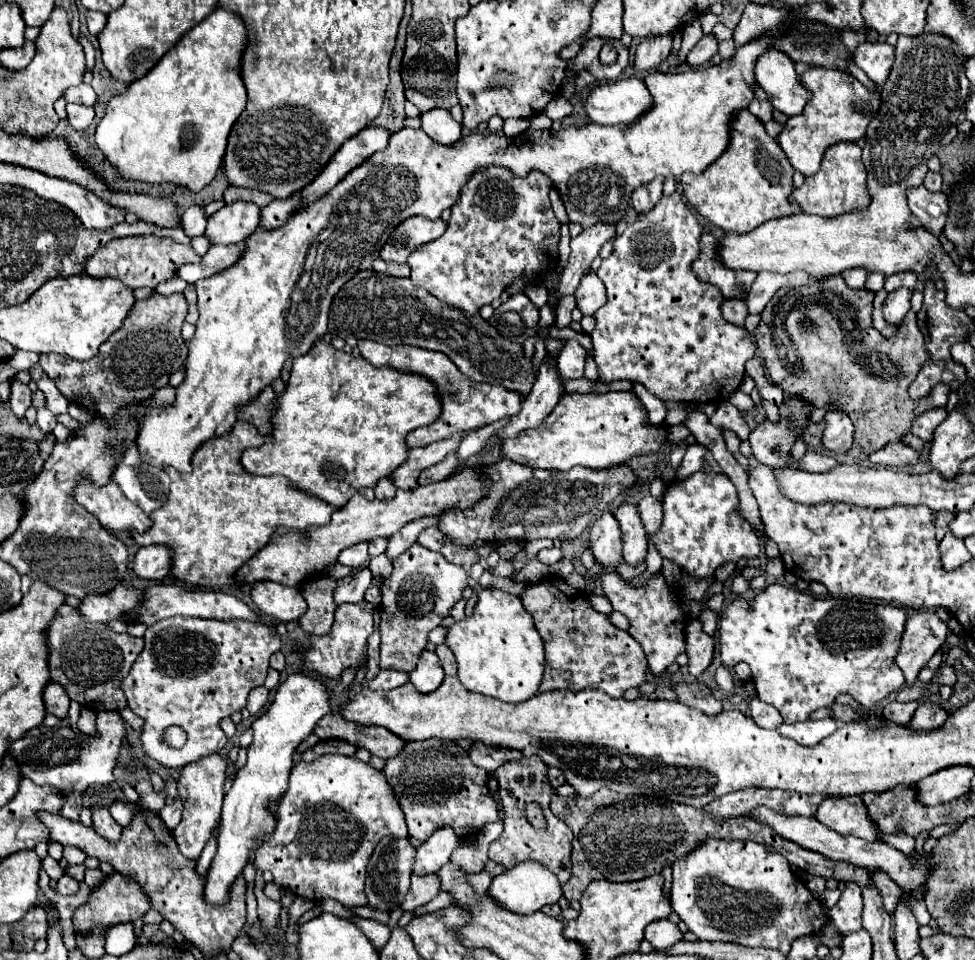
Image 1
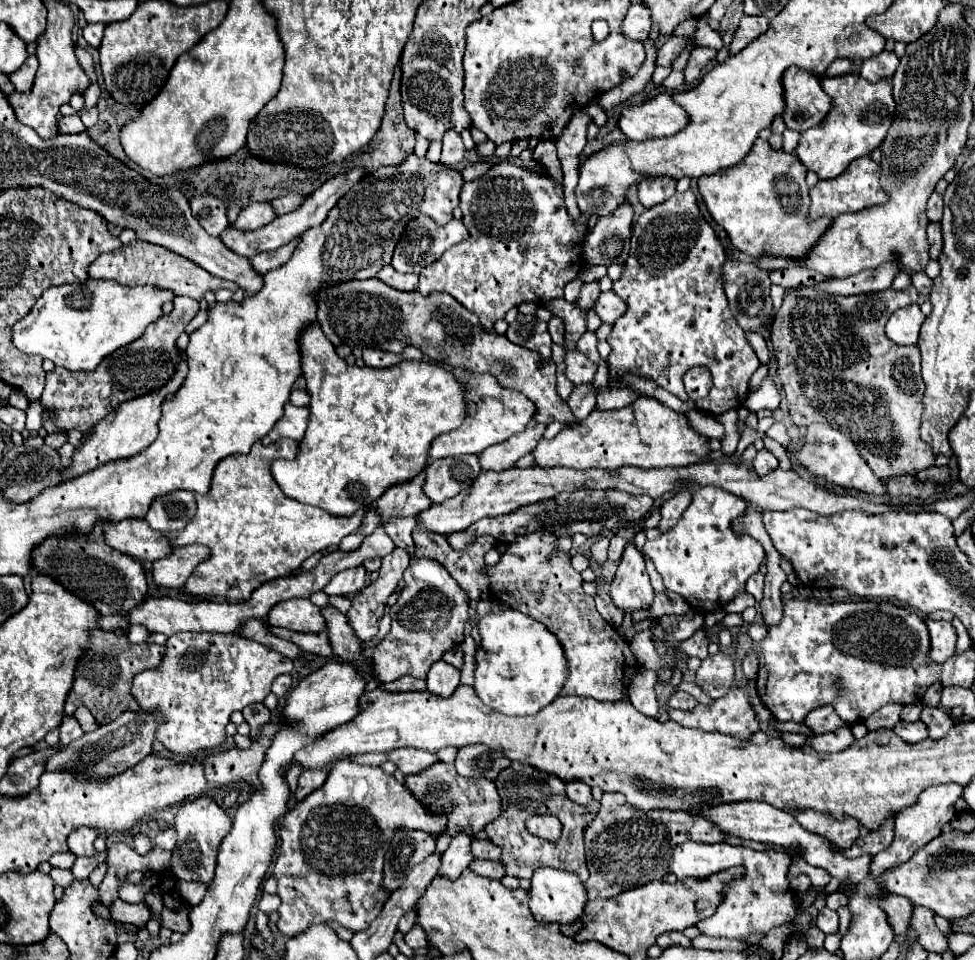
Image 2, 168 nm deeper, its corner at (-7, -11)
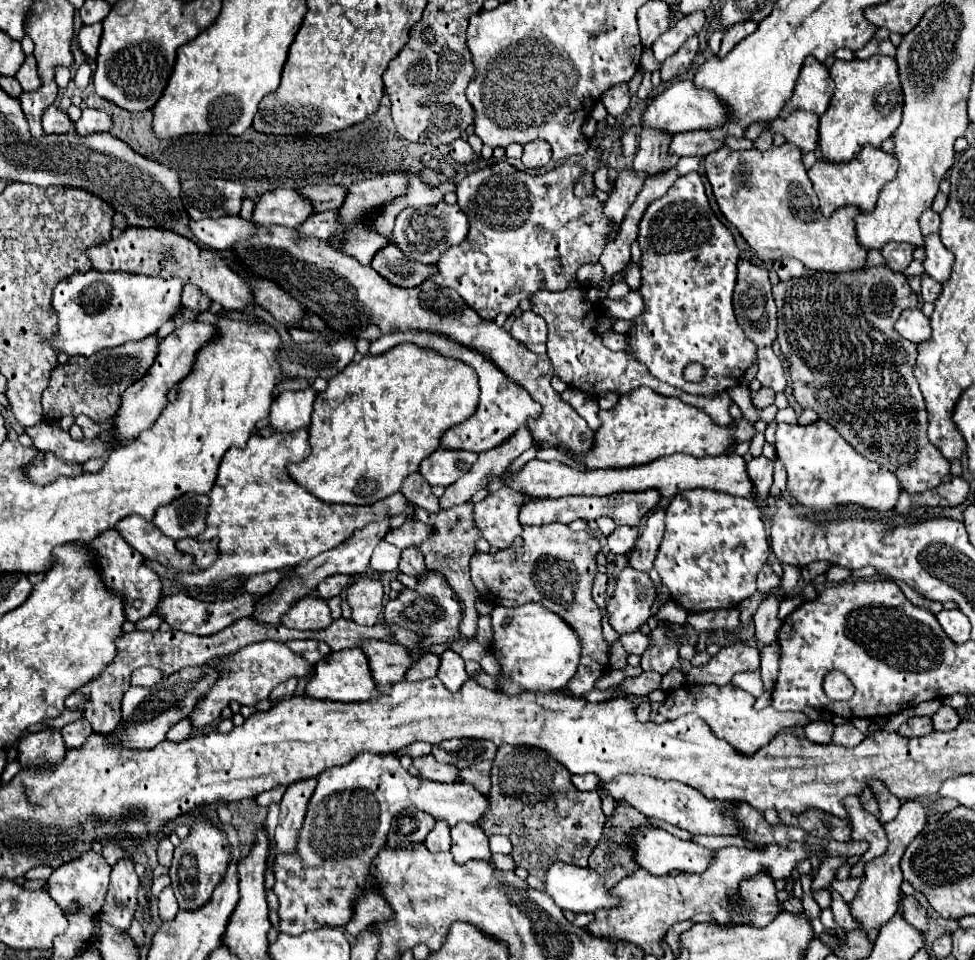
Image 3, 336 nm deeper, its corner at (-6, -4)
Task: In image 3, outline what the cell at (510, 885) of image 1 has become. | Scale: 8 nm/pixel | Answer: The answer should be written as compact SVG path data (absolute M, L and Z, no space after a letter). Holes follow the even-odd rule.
M552 864L544 880L546 892L552 900L570 912L598 912L618 904L604 888L604 878L590 868L574 864Z

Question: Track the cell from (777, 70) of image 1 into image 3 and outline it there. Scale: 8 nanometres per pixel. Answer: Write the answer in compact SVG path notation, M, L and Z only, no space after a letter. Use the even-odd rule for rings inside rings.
M808 56L802 64L794 96L782 108L780 118L790 116L790 112L794 110L808 110L814 112L816 116L822 116L832 100L832 94L834 94L834 80L830 78L828 68L814 56Z

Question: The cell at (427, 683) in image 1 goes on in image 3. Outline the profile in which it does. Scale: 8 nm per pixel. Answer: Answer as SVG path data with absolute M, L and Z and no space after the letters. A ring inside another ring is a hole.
M446 650L440 656L440 668L438 668L438 678L450 692L458 692L460 686L468 680L468 674L464 670L464 660L460 654L454 650Z

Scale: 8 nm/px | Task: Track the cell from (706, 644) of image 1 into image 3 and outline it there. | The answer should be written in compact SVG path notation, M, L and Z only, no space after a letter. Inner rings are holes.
M732 644L722 648L716 656L710 658L708 664L696 666L686 674L688 684L716 684L716 686L726 686L730 684L732 676L736 672L746 672L746 670L758 670L760 660L758 660L758 648L756 646L746 646L746 644Z

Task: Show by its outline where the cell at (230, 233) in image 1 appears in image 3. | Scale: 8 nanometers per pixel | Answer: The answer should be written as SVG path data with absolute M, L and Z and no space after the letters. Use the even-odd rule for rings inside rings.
M278 188L274 192L266 192L254 206L252 222L258 226L286 226L296 228L312 214L312 206L302 200L302 196L294 190Z

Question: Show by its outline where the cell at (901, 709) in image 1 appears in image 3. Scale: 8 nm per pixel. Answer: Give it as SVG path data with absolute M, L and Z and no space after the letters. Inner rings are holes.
M914 716L914 718L908 718L900 728L898 728L898 734L900 736L906 736L906 738L916 738L916 736L926 736L930 734L934 728L932 728L932 718L930 716Z

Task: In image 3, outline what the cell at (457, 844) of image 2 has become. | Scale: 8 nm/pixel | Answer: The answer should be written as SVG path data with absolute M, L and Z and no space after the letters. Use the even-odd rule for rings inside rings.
M456 824L452 828L452 856L456 864L464 864L472 858L490 860L488 836L476 824Z

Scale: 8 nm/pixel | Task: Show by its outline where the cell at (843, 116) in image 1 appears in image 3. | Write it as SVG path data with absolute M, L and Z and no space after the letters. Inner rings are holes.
M872 56L868 60L836 60L830 68L836 82L836 92L828 110L820 116L818 152L826 162L850 162L866 144L880 148L880 144L900 126L904 96L898 80L898 66L894 58Z

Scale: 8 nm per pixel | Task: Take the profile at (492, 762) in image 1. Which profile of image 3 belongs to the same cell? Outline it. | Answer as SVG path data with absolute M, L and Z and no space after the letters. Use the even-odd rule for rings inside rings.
M454 738L444 740L442 744L434 746L432 754L438 762L452 764L456 768L468 768L478 760L494 760L496 746L490 740L476 740L476 738Z

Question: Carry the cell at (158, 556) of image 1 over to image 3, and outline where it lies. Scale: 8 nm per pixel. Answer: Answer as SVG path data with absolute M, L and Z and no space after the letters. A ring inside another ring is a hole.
M178 540L176 548L180 552L186 552L194 558L194 566L196 568L208 568L214 560L214 552L216 552L216 544L214 542L198 542L198 540Z

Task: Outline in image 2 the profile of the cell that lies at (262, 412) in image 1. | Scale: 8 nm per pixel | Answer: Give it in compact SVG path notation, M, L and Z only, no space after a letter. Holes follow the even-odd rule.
M287 403L285 415L275 423L275 427L265 437L265 441L275 443L277 439L283 439L283 437L301 441L305 435L305 429L307 429L307 421L309 421L309 407L295 407L291 403Z

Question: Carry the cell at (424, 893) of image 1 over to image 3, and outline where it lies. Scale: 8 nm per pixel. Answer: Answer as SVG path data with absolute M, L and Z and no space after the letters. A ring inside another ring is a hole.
M366 894L366 898L356 906L356 914L354 914L352 922L346 926L346 932L350 936L356 936L368 924L388 922L388 920L394 920L394 910L388 906L384 896Z

